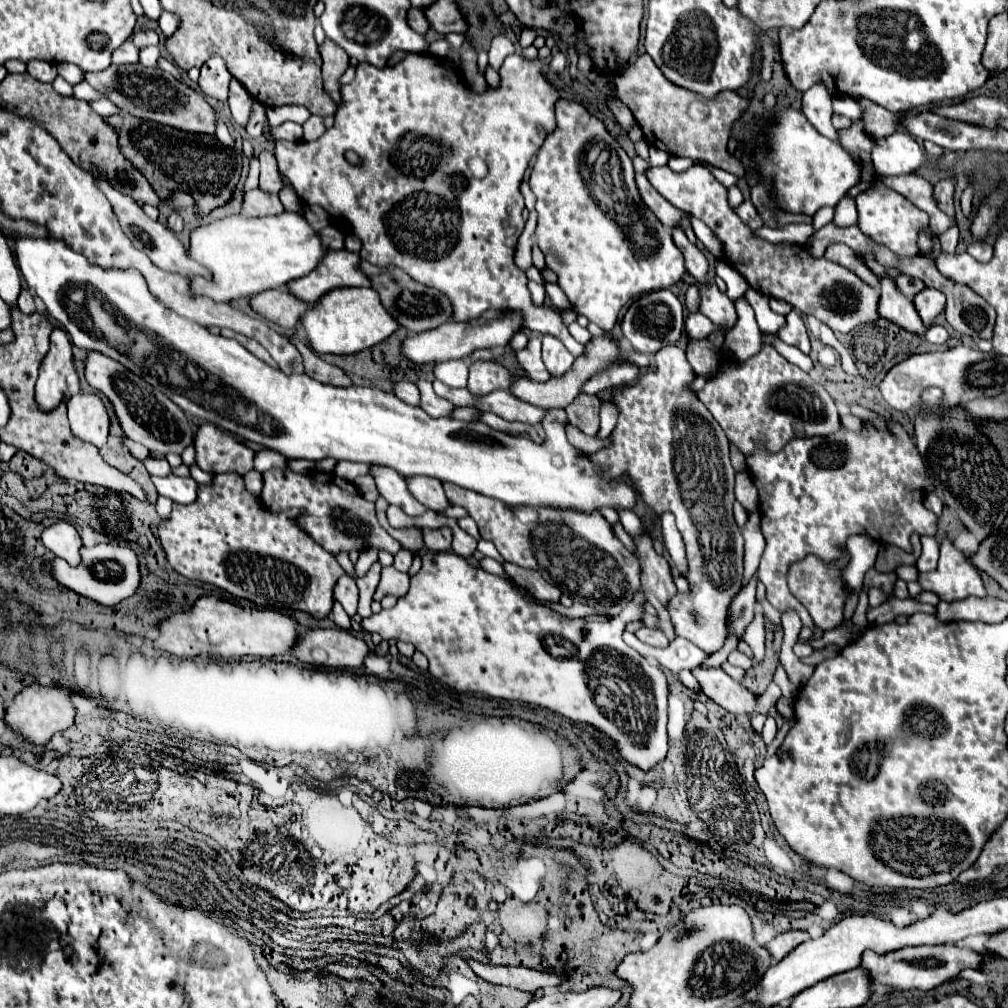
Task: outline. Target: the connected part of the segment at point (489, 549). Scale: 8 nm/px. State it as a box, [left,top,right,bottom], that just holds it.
[477,540,505,563]

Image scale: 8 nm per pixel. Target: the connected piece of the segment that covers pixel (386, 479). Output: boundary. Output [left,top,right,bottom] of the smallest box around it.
[371,466,427,516]

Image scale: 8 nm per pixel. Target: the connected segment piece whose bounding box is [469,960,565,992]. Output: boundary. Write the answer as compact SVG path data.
M469 960L469 966L473 968L473 972L477 976L481 976L483 980L487 980L491 984L509 986L509 988L517 988L517 990L523 990L523 992L535 992L535 990L545 988L545 986L557 986L565 980L563 976L537 972L537 970L531 970L531 968L521 968L521 966L519 968L505 968L505 966L481 964L481 962L475 962L475 960Z

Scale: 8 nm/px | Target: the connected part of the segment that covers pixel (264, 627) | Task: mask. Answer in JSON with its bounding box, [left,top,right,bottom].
[155,596,299,658]

